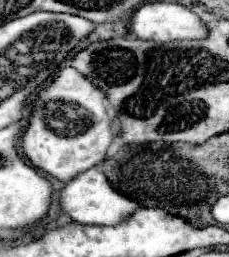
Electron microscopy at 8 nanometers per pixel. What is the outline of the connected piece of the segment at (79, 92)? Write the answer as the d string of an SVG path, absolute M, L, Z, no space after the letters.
M62 68L56 80L34 98L32 120L22 138L24 154L36 168L62 182L70 182L70 178L80 172L102 164L116 138L104 102L106 94L102 94L98 86L94 86L88 78L82 78L78 70Z

